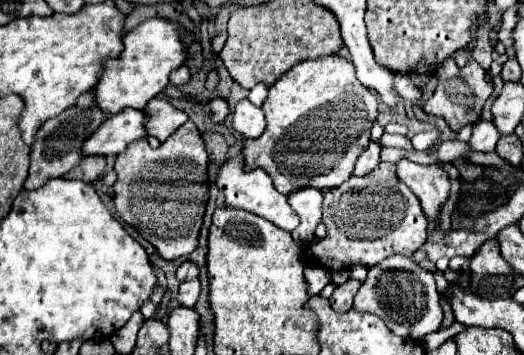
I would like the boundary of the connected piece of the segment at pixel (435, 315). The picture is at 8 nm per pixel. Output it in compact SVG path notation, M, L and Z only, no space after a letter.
M404 255L386 257L382 259L382 263L376 263L368 271L368 279L356 293L354 309L382 317L390 327L390 331L394 331L394 335L410 339L420 339L428 333L438 331L444 317L434 275Z

